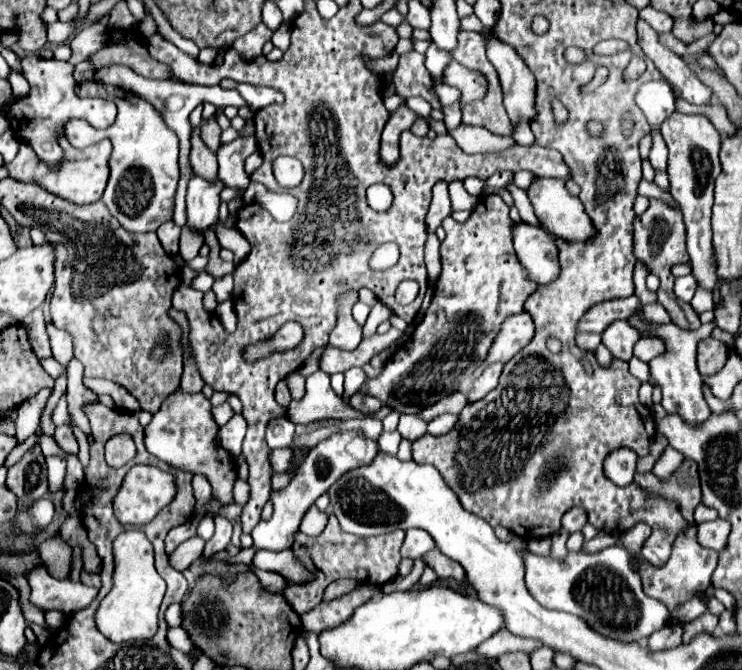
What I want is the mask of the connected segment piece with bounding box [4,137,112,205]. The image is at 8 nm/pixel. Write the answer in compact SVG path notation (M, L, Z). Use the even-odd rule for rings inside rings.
M66 137L60 139L60 147L66 149L66 157L62 159L62 165L58 167L50 167L46 165L44 161L40 161L36 157L33 149L30 149L26 143L20 145L20 151L16 155L16 159L8 165L4 165L10 175L14 179L20 179L20 181L36 181L40 183L46 191L52 191L54 195L60 195L62 199L68 199L76 205L84 205L84 203L94 203L102 197L104 193L104 187L106 187L106 181L108 181L108 159L110 159L110 151L112 151L112 143L110 139L104 139L92 147L86 147L86 149L76 149L68 143Z

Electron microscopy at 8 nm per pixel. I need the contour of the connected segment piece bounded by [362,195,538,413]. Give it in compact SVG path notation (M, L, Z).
M484 195L484 197L480 197L480 199L478 199L478 205L472 209L472 213L470 213L470 217L468 217L466 223L458 223L458 221L454 221L452 217L446 217L444 223L442 223L442 227L444 227L444 231L446 231L446 239L442 241L442 247L440 247L440 253L442 253L442 273L440 273L440 279L438 279L438 283L436 283L432 303L430 303L430 307L428 307L428 311L426 311L426 315L424 315L424 319L422 319L422 323L414 329L412 337L410 337L406 343L402 343L402 345L392 353L392 357L386 361L382 373L380 373L378 377L374 377L374 379L368 377L366 383L364 383L364 387L362 387L362 391L366 391L368 395L380 399L380 401L382 401L386 407L390 407L392 411L400 411L400 413L420 413L420 411L424 411L426 407L430 407L434 401L438 401L438 399L442 399L442 397L446 397L446 395L450 395L450 393L454 393L454 391L460 391L460 389L462 389L462 383L460 383L460 381L462 381L462 375L468 375L468 377L470 377L470 375L480 367L480 363L484 363L484 359L486 359L486 355L488 355L488 347L492 345L492 339L496 337L496 331L500 331L500 323L502 323L508 315L518 313L518 311L522 309L526 297L528 297L532 291L536 291L536 287L538 287L536 281L528 279L526 269L520 265L520 261L518 261L516 253L514 253L514 247L512 247L512 219L508 217L508 205L504 203L504 199L502 199L500 195Z

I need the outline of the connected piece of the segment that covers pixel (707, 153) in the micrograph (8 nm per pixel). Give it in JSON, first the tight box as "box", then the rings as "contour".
{"box":[660,113,722,291],"contour":[[[672,113],[660,127],[662,137],[668,145],[668,179],[670,193],[678,201],[684,215],[688,231],[688,255],[692,263],[692,275],[698,285],[706,291],[712,291],[716,285],[716,261],[712,247],[712,229],[710,229],[710,209],[714,199],[714,181],[722,171],[718,153],[720,153],[720,133],[704,115],[684,115]]]}

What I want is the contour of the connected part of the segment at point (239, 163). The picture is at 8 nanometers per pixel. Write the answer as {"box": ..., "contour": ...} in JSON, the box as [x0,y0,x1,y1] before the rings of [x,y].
{"box":[218,137,256,189],"contour":[[[238,137],[228,145],[222,145],[218,149],[218,177],[224,179],[226,187],[238,187],[246,189],[250,185],[250,177],[244,173],[244,161],[248,155],[256,151],[256,139],[254,137]]]}

